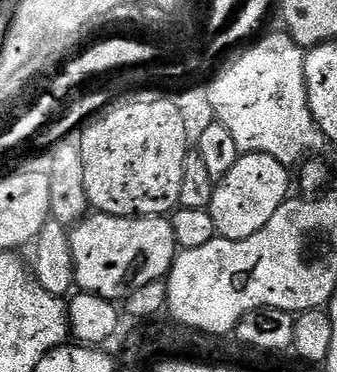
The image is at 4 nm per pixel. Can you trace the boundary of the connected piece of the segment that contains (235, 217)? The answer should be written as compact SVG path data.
M264 153L239 154L236 165L228 169L223 179L217 180L214 188L208 210L215 232L221 238L232 241L244 241L244 237L260 233L260 229L268 225L268 220L275 215L276 209L280 209L280 205L291 194L290 174L287 167L276 161L276 157L268 157Z

